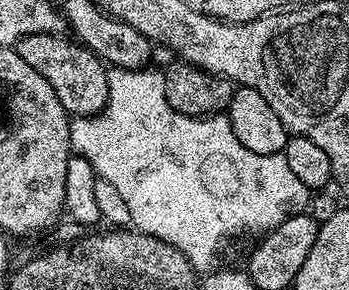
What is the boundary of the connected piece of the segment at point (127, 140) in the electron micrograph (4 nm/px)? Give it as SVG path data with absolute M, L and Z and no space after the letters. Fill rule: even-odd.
M112 68L104 111L74 118L69 124L69 146L72 154L91 161L97 178L111 181L119 189L136 230L175 245L193 268L208 273L218 266L217 254L225 239L233 239L244 231L273 230L290 215L300 212L310 202L311 192L291 173L284 154L264 155L246 149L235 137L228 114L204 115L200 119L171 109L165 96L165 76L160 70L153 70Z

